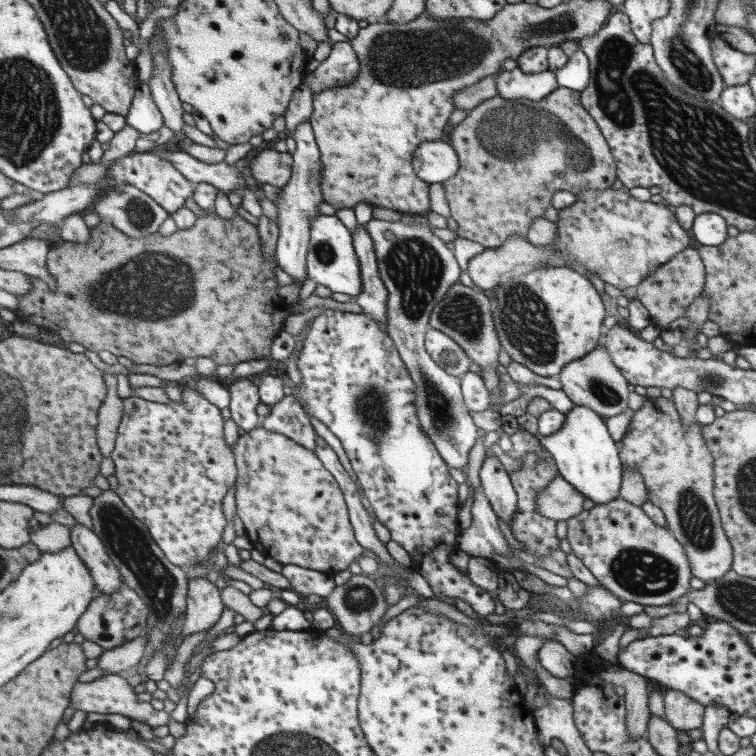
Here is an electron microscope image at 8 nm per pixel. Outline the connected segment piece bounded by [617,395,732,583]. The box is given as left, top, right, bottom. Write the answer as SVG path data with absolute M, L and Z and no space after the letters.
M661 395L656 398L646 397L643 405L633 411L629 424L625 428L625 434L617 444L620 445L622 466L636 471L641 476L647 501L661 509L666 520L666 529L683 546L683 554L685 554L690 574L705 583L725 576L732 566L732 548L721 528L718 510L712 496L713 458L703 439L702 426L696 421L688 426L682 426L679 413L671 399Z

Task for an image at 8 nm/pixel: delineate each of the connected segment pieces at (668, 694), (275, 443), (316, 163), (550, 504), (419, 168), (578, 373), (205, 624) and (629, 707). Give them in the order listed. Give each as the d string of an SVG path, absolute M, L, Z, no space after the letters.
M666 689L662 698L664 718L673 728L685 731L701 728L704 706L679 690Z
M259 426L240 437L234 446L234 454L238 466L235 484L237 514L243 519L246 536L265 558L270 557L282 566L295 564L331 576L343 573L353 562L357 562L365 547L356 537L346 498L334 474L327 470L313 450L286 435Z
M311 120L299 124L291 136L296 141L296 150L294 155L294 172L287 186L282 188L282 194L275 202L278 209L278 226L280 227L280 237L276 252L277 260L283 271L293 276L300 288L309 278L308 274L308 254L309 242L311 242L312 221L313 218L321 216L319 206L325 202L323 197L323 159L321 151L316 141L315 132Z
M560 474L555 477L555 480L538 494L536 497L537 511L541 512L543 516L547 518L553 518L553 520L567 520L569 517L578 515L583 511L583 502L587 499L583 494L580 494L573 484L567 482Z
M425 141L415 152L415 172L431 185L451 180L459 173L459 167L459 154L451 143Z
M603 342L585 358L569 362L558 378L562 384L561 389L575 405L587 406L599 416L611 418L627 408L627 382L613 364L611 354Z
M205 576L191 578L188 582L188 611L182 628L183 636L209 630L221 620L225 610L221 590Z
M613 669L603 673L603 678L607 684L615 682L615 686L625 689L623 701L626 710L626 726L630 732L631 740L646 735L646 723L650 715L647 710L648 694L650 682L645 676L639 676L635 672L617 672Z

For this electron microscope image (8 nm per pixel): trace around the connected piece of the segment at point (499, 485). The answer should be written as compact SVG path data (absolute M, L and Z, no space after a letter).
M487 457L479 476L481 488L499 520L511 525L513 516L518 511L518 495L512 484L511 474L507 473L497 458Z

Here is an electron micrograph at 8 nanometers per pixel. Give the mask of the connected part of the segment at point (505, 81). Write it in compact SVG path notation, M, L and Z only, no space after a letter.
M518 66L511 71L501 69L496 78L498 96L507 100L529 99L539 102L539 100L547 99L555 90L560 88L556 76L557 74L551 69L540 73L527 73Z

